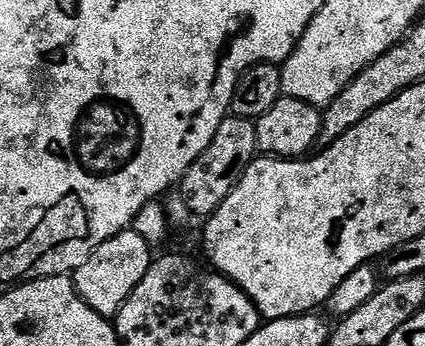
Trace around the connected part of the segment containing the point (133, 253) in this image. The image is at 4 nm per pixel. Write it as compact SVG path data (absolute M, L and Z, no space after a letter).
M126 231L101 244L91 255L91 259L87 259L87 263L83 263L83 267L79 267L76 273L72 274L73 284L77 286L77 294L96 313L113 319L121 310L122 303L131 295L131 291L139 287L143 275L147 275L154 260L154 250L143 236L134 231Z

